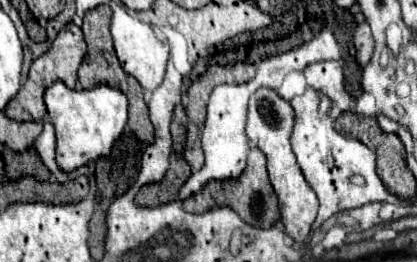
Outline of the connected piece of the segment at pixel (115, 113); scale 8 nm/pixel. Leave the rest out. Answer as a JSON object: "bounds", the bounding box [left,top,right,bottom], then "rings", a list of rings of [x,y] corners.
{"bounds":[44,81,128,171],"rings":[[[56,81],[44,91],[44,101],[56,129],[56,163],[64,171],[74,171],[92,159],[106,157],[128,119],[126,95],[106,83],[92,89],[70,89],[62,81]]]}

